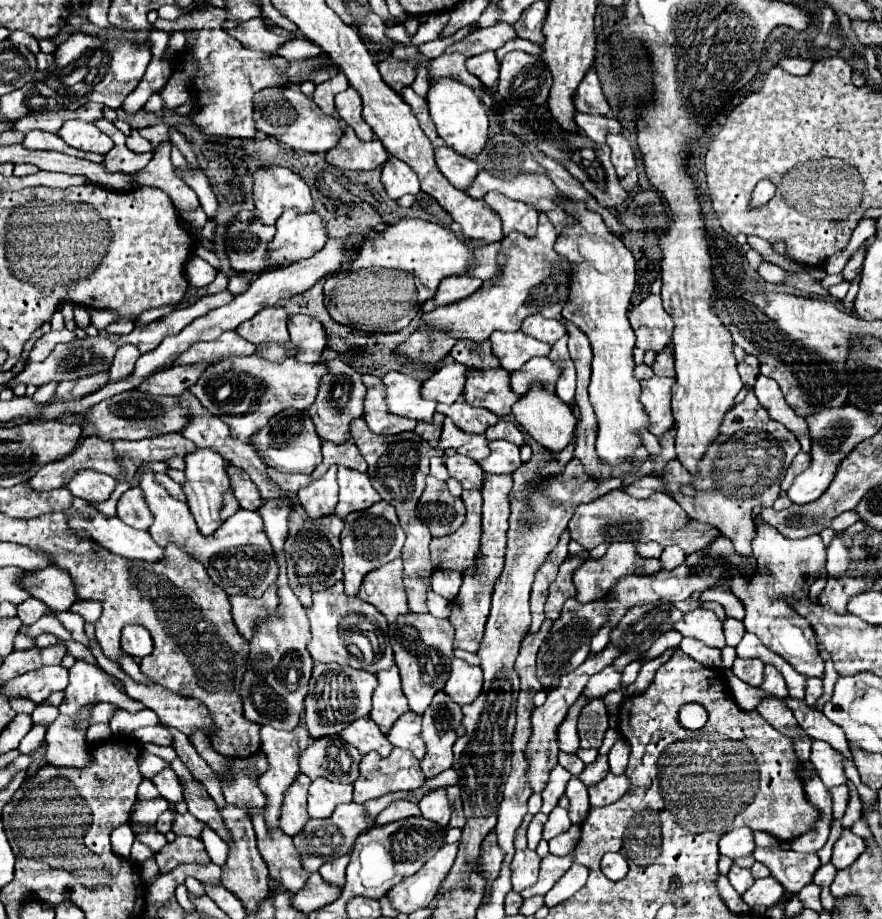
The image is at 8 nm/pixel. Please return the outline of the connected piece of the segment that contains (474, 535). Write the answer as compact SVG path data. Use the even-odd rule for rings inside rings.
M463 491L461 495L467 507L465 523L451 535L431 541L431 561L435 569L453 569L465 573L473 569L481 549L481 493Z

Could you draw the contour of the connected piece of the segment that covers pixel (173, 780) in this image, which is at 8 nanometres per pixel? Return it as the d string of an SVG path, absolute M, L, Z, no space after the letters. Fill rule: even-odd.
M163 769L153 777L153 785L159 789L159 795L167 799L171 805L183 801L183 789L179 785L179 777L175 777L173 769Z

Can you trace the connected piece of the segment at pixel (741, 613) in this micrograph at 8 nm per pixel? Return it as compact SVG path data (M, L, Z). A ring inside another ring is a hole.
M707 589L699 597L701 602L714 601L721 603L725 613L733 619L743 619L745 617L745 609L743 603L727 589Z

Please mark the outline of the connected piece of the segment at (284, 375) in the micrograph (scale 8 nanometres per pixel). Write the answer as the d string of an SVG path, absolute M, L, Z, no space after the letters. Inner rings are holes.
M255 353L247 357L229 357L227 361L209 365L189 391L203 401L205 409L211 409L211 413L229 425L233 439L251 443L251 437L275 413L289 407L303 411L315 401L323 367L325 363L297 363L291 357L281 363L267 361ZM225 385L229 385L229 391L225 391Z

